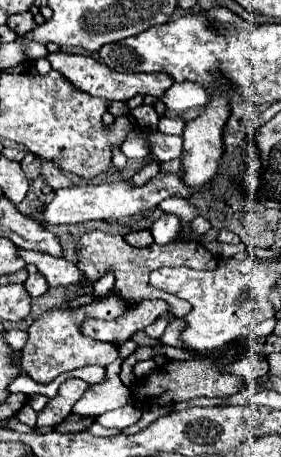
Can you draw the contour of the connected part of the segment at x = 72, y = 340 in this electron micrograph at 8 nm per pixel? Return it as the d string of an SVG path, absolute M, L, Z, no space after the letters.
M108 296L104 300L86 304L86 306L78 306L78 308L48 308L46 312L42 312L30 326L28 334L28 344L22 350L22 358L20 358L20 366L22 372L32 378L34 382L40 384L50 384L58 374L62 372L70 372L74 368L82 368L88 364L96 364L96 366L108 366L110 362L114 362L120 352L118 346L112 342L100 342L94 340L86 334L82 334L82 322L88 318L104 318L104 320L114 320L118 316L122 316L126 312L126 302L122 302L122 298L118 296Z

